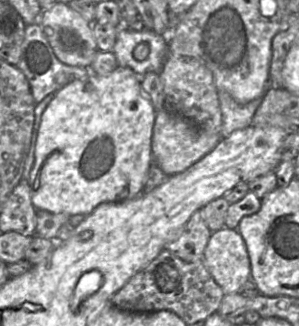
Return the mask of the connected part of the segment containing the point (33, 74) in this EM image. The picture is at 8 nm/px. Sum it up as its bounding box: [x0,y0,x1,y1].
[16,22,89,103]

